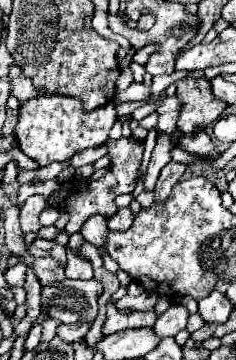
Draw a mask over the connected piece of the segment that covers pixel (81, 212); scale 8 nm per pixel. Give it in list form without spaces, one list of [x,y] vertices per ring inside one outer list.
[[[121,137],[118,140],[108,140],[106,142],[106,150],[108,150],[108,156],[112,158],[110,162],[110,172],[106,172],[102,178],[94,180],[94,182],[74,182],[74,188],[72,192],[60,202],[60,208],[70,212],[70,222],[66,224],[66,232],[68,234],[74,234],[82,228],[84,220],[92,214],[102,214],[102,216],[112,216],[118,208],[114,206],[114,198],[118,194],[129,194],[135,186],[135,179],[137,177],[139,166],[142,162],[144,152],[144,142],[136,140],[134,137],[126,138]]]

